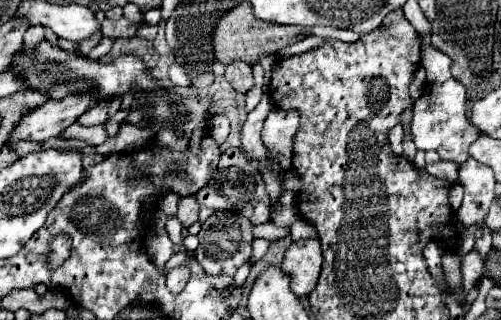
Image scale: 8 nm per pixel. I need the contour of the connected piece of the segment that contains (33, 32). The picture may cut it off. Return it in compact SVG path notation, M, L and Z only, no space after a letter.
M29 27L24 34L23 45L21 49L25 49L29 55L33 53L33 49L43 43L43 41L51 41L53 45L57 45L57 39L53 37L51 31L43 29L43 27Z

